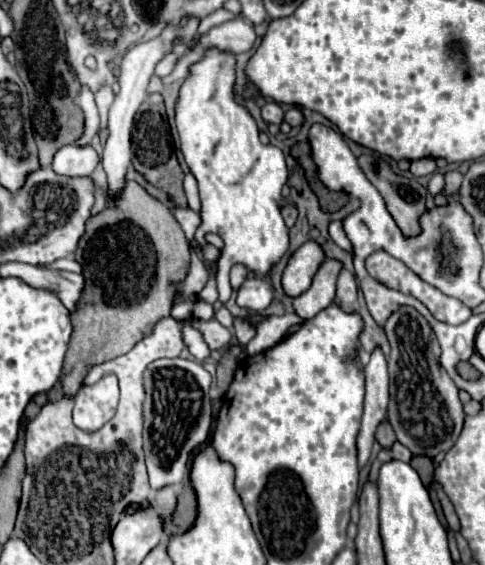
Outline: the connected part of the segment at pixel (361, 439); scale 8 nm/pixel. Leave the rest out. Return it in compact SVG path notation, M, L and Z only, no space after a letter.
M375 350L371 354L369 364L365 366L365 404L363 404L363 418L361 418L361 430L357 436L357 462L359 468L363 468L369 462L371 446L375 442L375 430L383 422L387 414L387 362L381 354L381 350Z

